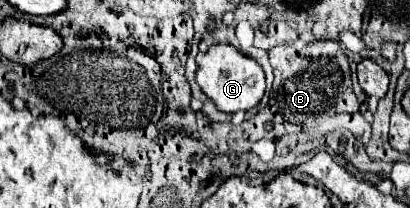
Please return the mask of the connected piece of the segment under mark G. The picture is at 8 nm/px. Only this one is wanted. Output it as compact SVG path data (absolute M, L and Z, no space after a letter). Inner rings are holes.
M217 43L211 45L207 51L197 53L195 81L203 89L203 93L215 103L215 107L223 113L249 111L261 101L265 93L265 75L261 65L227 43Z

